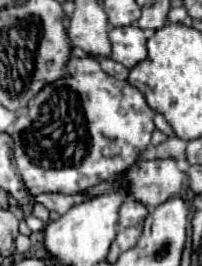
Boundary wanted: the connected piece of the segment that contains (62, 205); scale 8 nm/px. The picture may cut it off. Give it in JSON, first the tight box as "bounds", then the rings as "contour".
{"bounds":[33,193,89,213],"contour":[[[39,193],[37,197],[33,197],[35,203],[45,205],[49,211],[57,211],[57,213],[67,213],[73,205],[79,205],[83,201],[89,201],[89,195],[83,193],[73,193],[73,195],[63,195],[63,193]]]}

